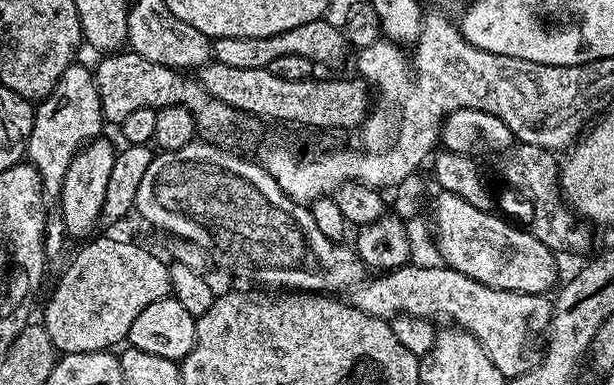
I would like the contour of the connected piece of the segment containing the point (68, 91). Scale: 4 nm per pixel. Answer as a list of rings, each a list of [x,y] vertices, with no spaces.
[[[74,61],[66,73],[62,73],[50,94],[39,100],[32,116],[26,159],[34,169],[38,169],[40,180],[44,182],[45,200],[59,200],[60,183],[66,177],[66,169],[70,169],[70,161],[74,161],[76,154],[103,132],[100,131],[103,127],[106,127],[106,120],[98,97],[96,76],[80,61]]]

